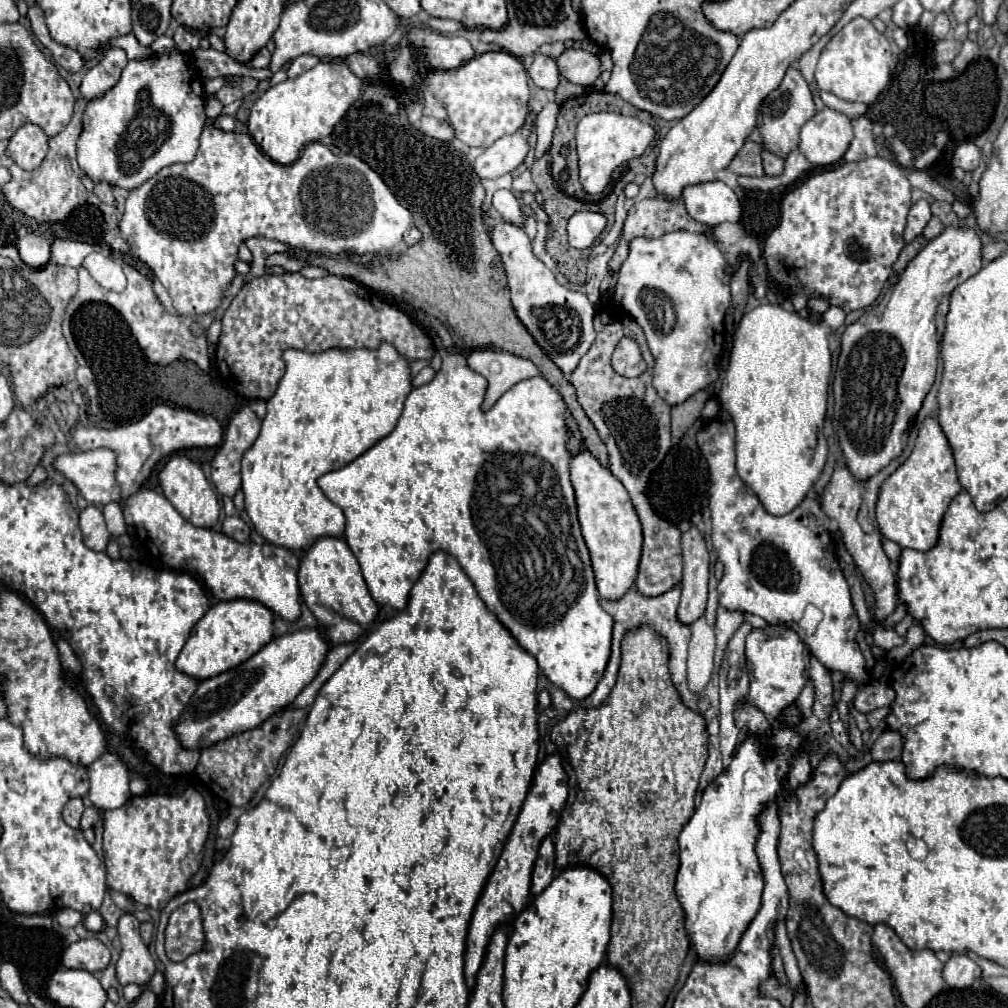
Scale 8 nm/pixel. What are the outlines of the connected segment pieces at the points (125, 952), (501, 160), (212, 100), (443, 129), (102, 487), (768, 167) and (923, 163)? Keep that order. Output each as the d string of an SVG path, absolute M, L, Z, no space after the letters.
M124 912L118 920L118 936L122 942L122 954L116 962L116 976L122 986L134 984L148 984L152 974L156 972L154 960L150 956L148 946L140 938L140 922L132 912Z
M528 114L526 126L518 132L496 140L490 148L486 148L474 162L474 172L480 178L500 178L506 172L512 172L520 166L528 154L528 138L534 122L534 114Z
M215 96L206 99L205 114L208 118L216 119L222 114L222 110L223 105Z
M422 116L420 118L420 130L430 136L430 138L436 138L436 140L452 140L454 138L454 130L446 124L446 122L440 122L436 118L430 118L430 116Z
M96 448L90 452L72 452L72 454L60 454L54 458L52 466L56 472L66 476L82 494L82 498L88 504L94 506L106 506L110 502L122 502L120 500L120 488L116 484L116 452L110 448Z
M762 150L762 160L764 160L764 172L766 176L780 176L784 168L784 160L770 154L768 150Z
M930 146L928 150L924 150L916 160L914 160L914 168L916 170L926 170L926 168L930 168L934 162L936 162L936 158L938 158L938 150L936 150L936 146Z

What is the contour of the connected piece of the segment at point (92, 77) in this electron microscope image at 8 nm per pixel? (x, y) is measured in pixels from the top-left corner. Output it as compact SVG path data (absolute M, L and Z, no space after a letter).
M110 48L108 52L104 52L104 58L82 78L82 84L80 84L82 96L88 102L98 96L104 96L120 80L122 68L126 64L128 64L128 58L122 48Z

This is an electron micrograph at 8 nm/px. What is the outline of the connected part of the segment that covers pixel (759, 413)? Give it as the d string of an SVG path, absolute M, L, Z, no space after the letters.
M760 304L746 312L736 326L734 346L730 352L730 366L721 383L720 406L732 416L736 426L736 470L746 486L760 498L766 512L782 516L792 512L818 480L822 466L814 466L814 448L818 430L826 416L828 378L830 378L830 330L838 330L844 322L844 310L830 306L820 322L800 318L778 304Z

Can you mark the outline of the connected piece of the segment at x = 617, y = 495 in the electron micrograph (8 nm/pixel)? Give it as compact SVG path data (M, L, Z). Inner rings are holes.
M582 450L572 458L570 478L576 490L578 518L592 556L598 592L606 600L620 600L634 586L642 556L642 526L638 514L622 482L616 480L614 474L604 468L588 450Z

